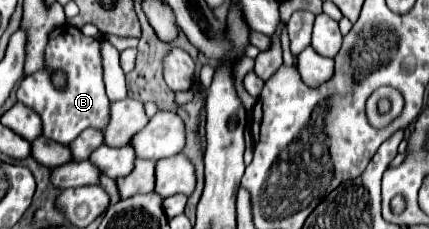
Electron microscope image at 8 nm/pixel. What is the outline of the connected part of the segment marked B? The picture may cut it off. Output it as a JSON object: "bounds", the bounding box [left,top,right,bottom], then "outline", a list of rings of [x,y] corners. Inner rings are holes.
{"bounds":[17,25,109,145],"outline":[[[71,25],[57,27],[49,35],[45,59],[49,67],[57,67],[67,73],[65,91],[57,91],[51,85],[47,71],[37,71],[35,75],[21,79],[17,87],[17,99],[41,115],[45,137],[55,143],[69,145],[87,127],[103,131],[109,123],[109,99],[105,95],[103,85],[103,65],[101,65],[103,61],[99,39],[85,37],[77,27]]]}

